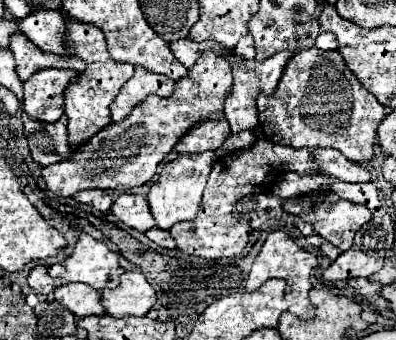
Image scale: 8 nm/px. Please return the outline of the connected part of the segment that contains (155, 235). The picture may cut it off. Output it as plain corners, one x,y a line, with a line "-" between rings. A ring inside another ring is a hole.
151,229
145,233
147,239
151,239
155,245
159,247
165,247
165,249
175,249
175,241
173,237
169,235
169,231
161,231
161,229

